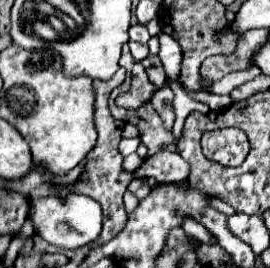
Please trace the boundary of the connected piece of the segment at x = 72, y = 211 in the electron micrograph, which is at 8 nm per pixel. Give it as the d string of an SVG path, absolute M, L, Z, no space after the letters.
M69 194L63 198L37 198L31 202L29 218L35 226L35 232L39 232L43 240L59 248L81 248L97 238L101 232L101 206L85 194Z

